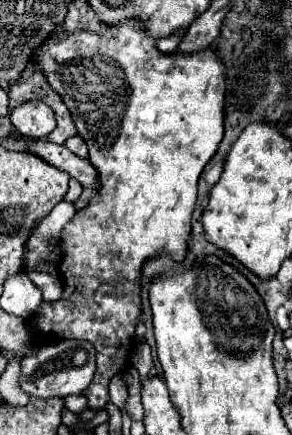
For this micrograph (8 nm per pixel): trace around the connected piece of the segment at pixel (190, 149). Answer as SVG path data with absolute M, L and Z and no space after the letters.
M123 19L119 23L111 23L105 25L101 23L99 33L95 33L93 29L79 29L79 31L63 31L63 33L51 33L43 45L39 45L35 49L35 55L31 57L31 63L35 67L39 67L47 79L47 83L53 87L53 91L57 91L63 99L63 103L67 105L67 109L71 111L71 117L75 121L75 127L79 131L79 135L85 139L87 147L89 147L89 161L93 163L93 167L99 171L99 191L97 195L91 199L91 205L87 205L83 211L79 211L75 215L75 219L67 225L67 231L63 231L63 235L67 235L67 255L63 257L63 263L59 265L61 273L63 273L63 297L57 303L43 303L43 307L39 307L39 313L35 313L27 327L31 331L39 331L45 335L55 335L57 339L85 339L89 343L95 345L97 351L97 371L95 371L95 383L91 383L91 391L87 391L89 397L89 407L91 409L103 409L105 403L109 401L109 393L107 393L107 385L109 379L113 375L117 375L125 361L127 361L127 353L135 335L135 325L139 321L139 313L141 313L141 297L139 297L139 275L141 275L141 265L155 257L157 253L165 251L169 255L173 255L177 261L183 259L185 251L187 251L187 241L189 241L189 233L191 233L191 215L195 211L197 205L197 181L199 175L203 171L203 167L207 165L207 161L215 155L225 127L225 85L227 85L227 67L223 63L223 59L219 57L219 51L213 47L207 47L203 51L191 53L191 55L183 55L183 53L163 53L157 49L157 41L153 37L147 35L147 29L143 27L143 23L139 19Z

